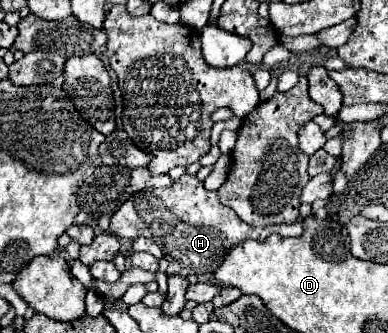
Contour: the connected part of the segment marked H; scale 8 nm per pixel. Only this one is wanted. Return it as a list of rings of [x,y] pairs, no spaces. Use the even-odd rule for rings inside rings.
[[[185,174],[181,180],[173,182],[167,188],[147,188],[131,196],[113,216],[111,216],[111,230],[119,238],[135,240],[145,236],[153,240],[157,246],[165,246],[165,258],[169,260],[167,274],[181,274],[189,276],[195,274],[203,282],[213,282],[213,270],[221,264],[227,250],[241,240],[257,240],[263,242],[269,234],[279,236],[299,236],[303,232],[303,224],[277,224],[269,228],[253,228],[241,222],[229,206],[209,206],[221,204],[217,192],[205,190],[203,182],[196,176]],[[179,236],[179,238],[177,238]]]

